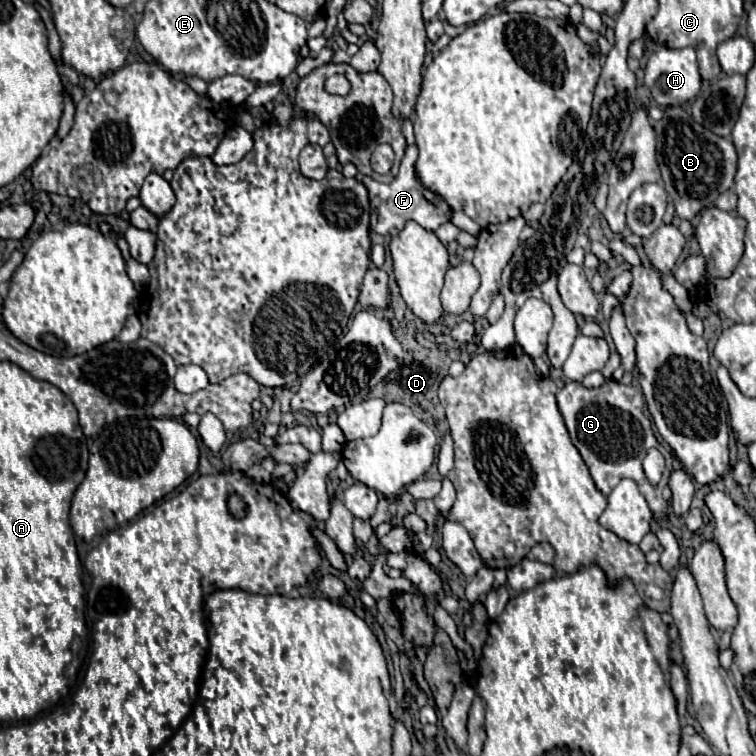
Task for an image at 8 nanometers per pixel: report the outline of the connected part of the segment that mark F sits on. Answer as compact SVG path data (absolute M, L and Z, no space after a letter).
M409 145L401 161L399 173L391 183L379 183L371 177L363 177L363 185L367 187L369 199L371 199L371 231L393 237L405 227L407 221L417 221L427 231L437 231L439 225L451 221L449 205L439 195L427 191L417 179L415 163L417 163L417 147Z

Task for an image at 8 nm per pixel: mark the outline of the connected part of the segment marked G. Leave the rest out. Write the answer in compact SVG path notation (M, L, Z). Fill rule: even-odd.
M613 379L607 381L599 389L585 389L577 381L567 381L563 385L563 389L557 391L557 405L563 415L565 427L571 435L571 441L579 449L583 461L587 463L597 489L603 495L609 495L611 489L623 477L629 477L637 483L639 493L647 499L655 519L659 519L667 509L667 501L663 499L661 491L663 491L663 485L669 481L673 455L669 449L659 445L659 441L653 435L651 421L643 413L643 405L645 405L643 393L639 389L635 389L633 385L619 385ZM651 447L659 449L667 459L667 469L665 469L659 485L651 485L641 467L641 459L645 457L647 449L651 449Z

